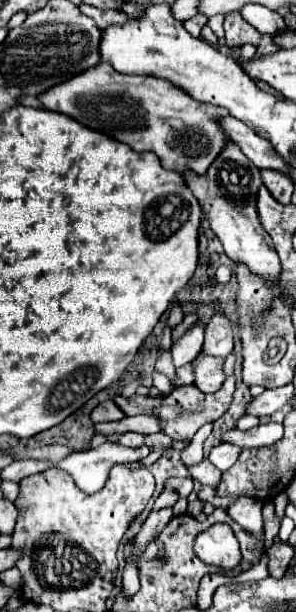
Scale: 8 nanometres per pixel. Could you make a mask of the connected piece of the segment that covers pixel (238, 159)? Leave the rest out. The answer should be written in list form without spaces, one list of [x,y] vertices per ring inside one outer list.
[[[225,143],[225,149],[217,155],[217,161],[209,165],[209,169],[197,177],[197,173],[189,173],[189,189],[199,199],[205,217],[211,223],[213,233],[223,243],[225,253],[233,261],[243,261],[249,269],[261,277],[275,279],[279,273],[279,257],[273,249],[271,237],[257,221],[255,197],[261,185],[259,169],[241,153],[241,149],[233,143]]]

